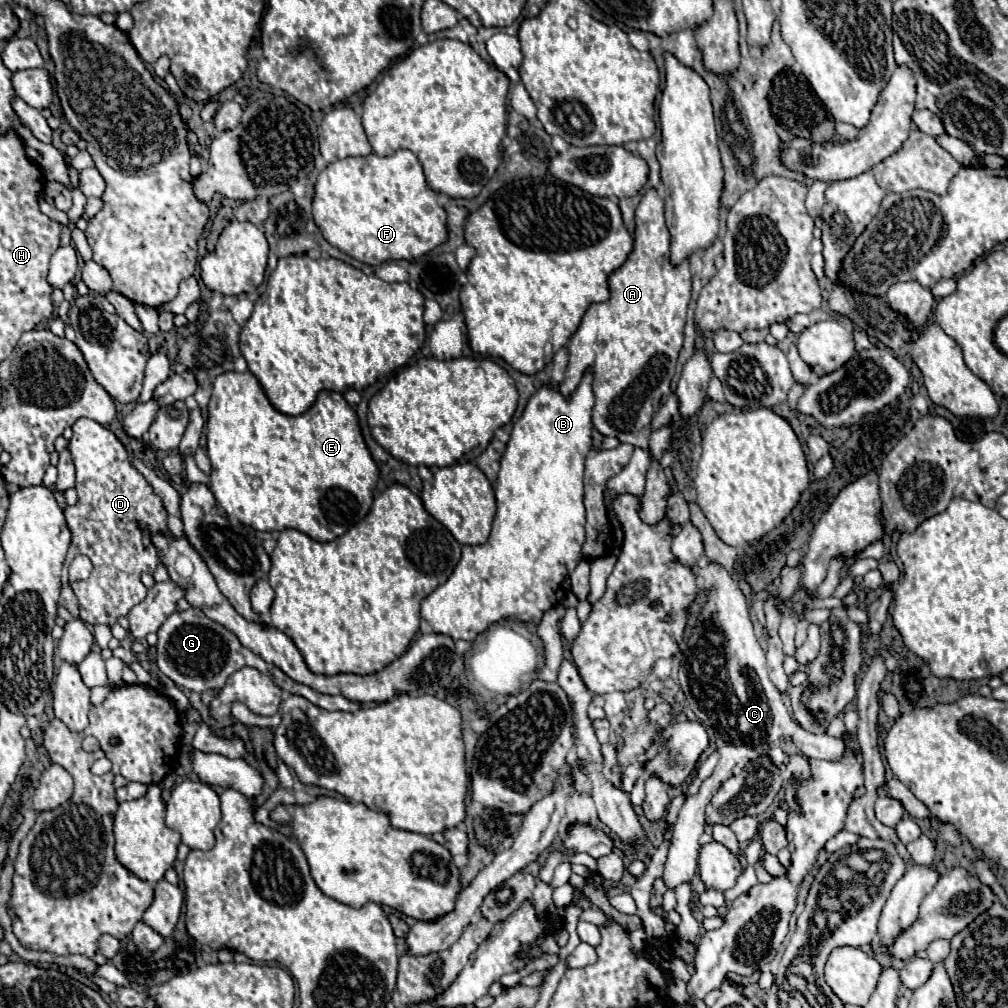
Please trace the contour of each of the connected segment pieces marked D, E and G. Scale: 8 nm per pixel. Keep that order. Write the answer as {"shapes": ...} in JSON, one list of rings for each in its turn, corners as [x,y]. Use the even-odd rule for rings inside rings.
{"shapes":[[[[80,418],[72,426],[72,432],[68,448],[76,466],[78,502],[64,510],[72,544],[62,568],[62,586],[68,584],[76,594],[80,620],[90,626],[114,626],[120,616],[128,616],[128,610],[146,598],[140,576],[144,572],[152,574],[160,564],[158,550],[152,546],[152,534],[168,534],[166,508],[160,494],[156,494],[146,478],[132,466],[126,448],[110,428]],[[78,554],[88,556],[94,568],[88,580],[70,582],[68,566]]],[[[224,372],[214,382],[206,428],[208,458],[212,464],[210,490],[216,504],[224,508],[228,516],[236,516],[242,524],[268,532],[294,528],[308,534],[312,540],[330,542],[368,516],[380,472],[362,438],[356,412],[340,392],[322,390],[308,412],[288,416],[270,404],[252,372]]],[[[196,608],[174,612],[160,626],[160,630],[158,630],[158,644],[156,644],[156,664],[158,664],[160,672],[164,672],[174,684],[178,684],[182,688],[188,688],[188,690],[194,690],[194,692],[222,690],[226,680],[228,680],[228,676],[232,672],[244,668],[244,666],[252,666],[252,668],[260,670],[262,674],[268,674],[272,678],[272,682],[276,686],[280,686],[284,692],[304,696],[314,706],[320,706],[324,710],[356,712],[360,708],[360,704],[350,702],[350,700],[346,700],[342,696],[326,696],[326,694],[320,694],[320,692],[312,690],[306,684],[294,682],[278,666],[268,664],[258,654],[254,654],[252,650],[244,648],[240,644],[240,640],[228,628],[220,626],[218,622],[212,622],[202,610],[196,610]]]]}

